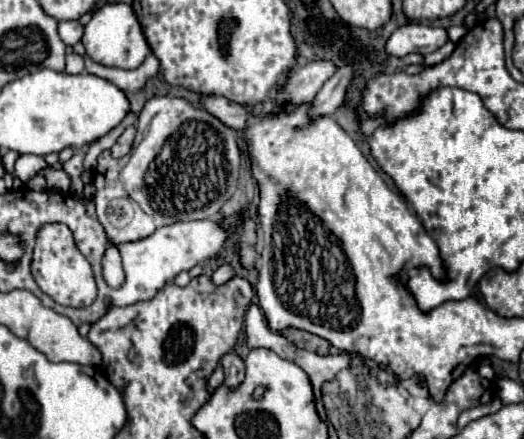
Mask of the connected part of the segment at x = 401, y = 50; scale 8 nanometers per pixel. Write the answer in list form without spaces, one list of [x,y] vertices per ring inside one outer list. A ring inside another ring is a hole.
[[[409,22],[391,34],[387,48],[391,56],[407,56],[411,52],[431,54],[437,48],[441,48],[447,40],[449,40],[447,28],[443,26],[431,28],[431,24]]]

